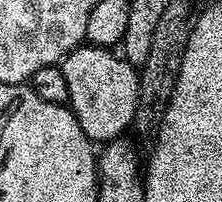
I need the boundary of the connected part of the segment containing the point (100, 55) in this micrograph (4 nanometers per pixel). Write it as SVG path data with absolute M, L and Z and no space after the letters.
M84 43L61 61L61 69L68 83L66 103L91 141L120 139L126 133L123 131L134 125L139 101L139 73L136 65L123 59L118 51Z

